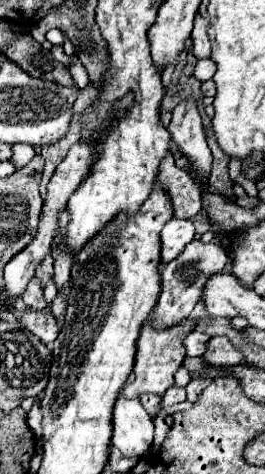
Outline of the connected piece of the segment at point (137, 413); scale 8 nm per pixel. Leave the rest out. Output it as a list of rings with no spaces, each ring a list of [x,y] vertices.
[[[120,395],[112,413],[112,445],[126,453],[126,457],[142,457],[152,445],[154,423],[140,399],[126,399]]]

